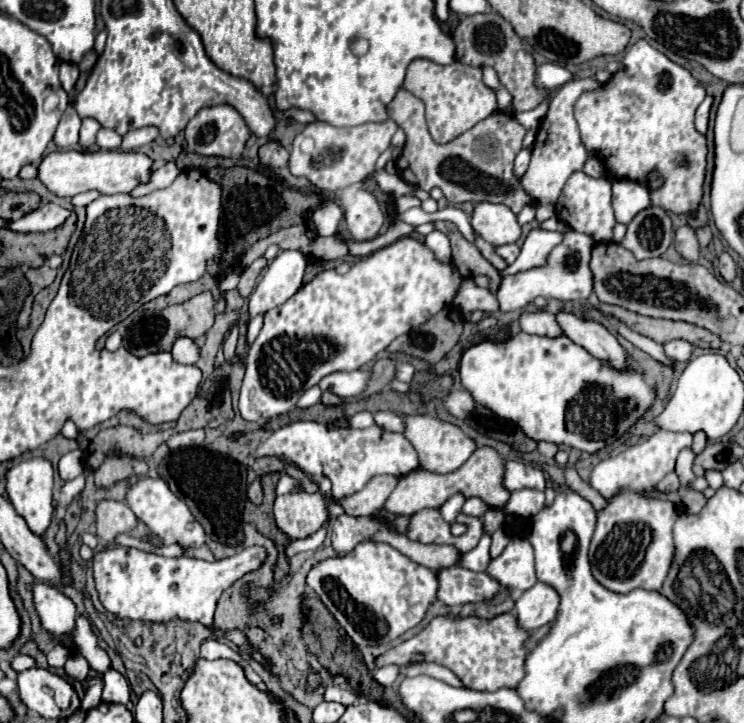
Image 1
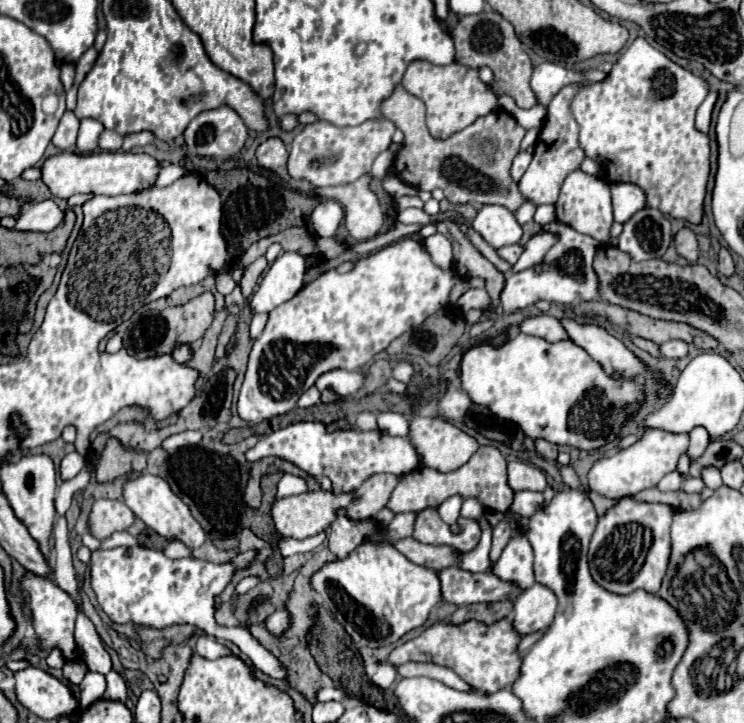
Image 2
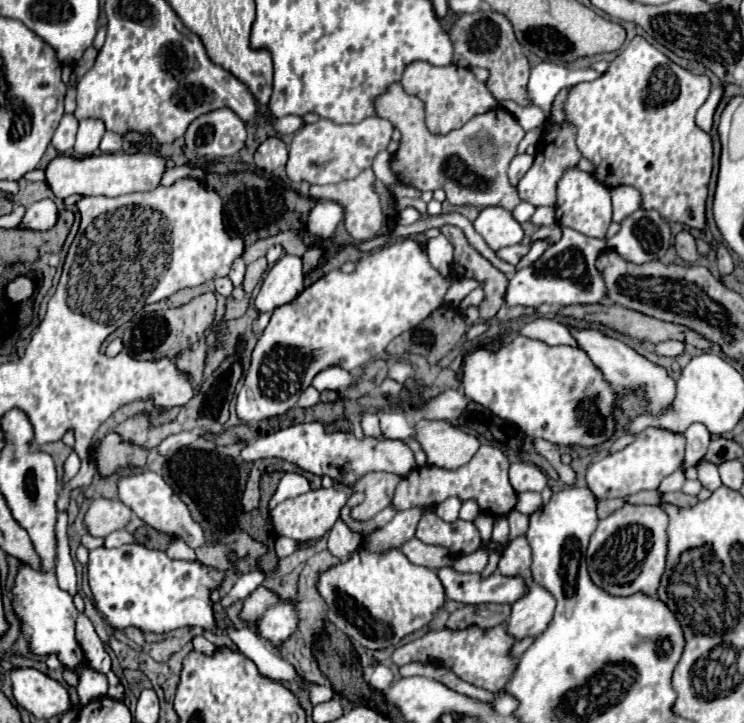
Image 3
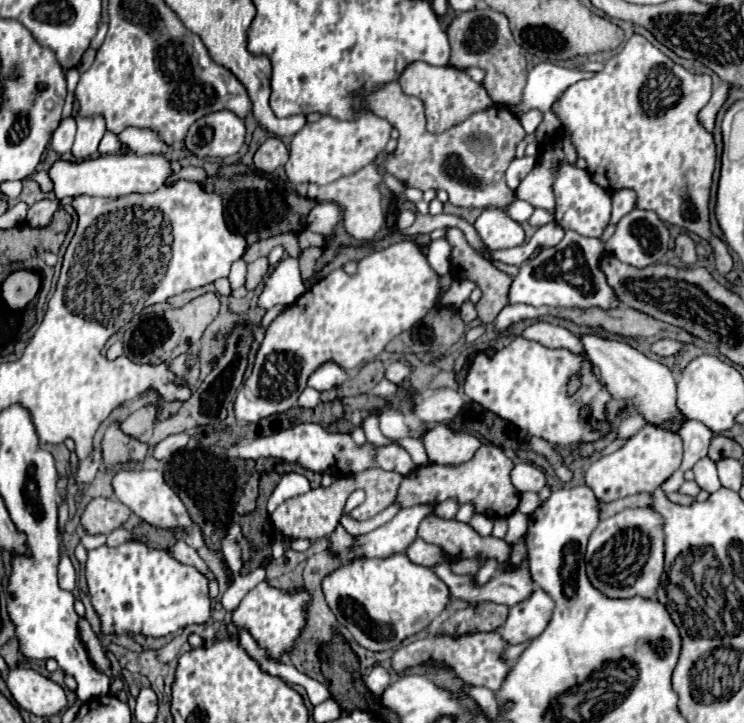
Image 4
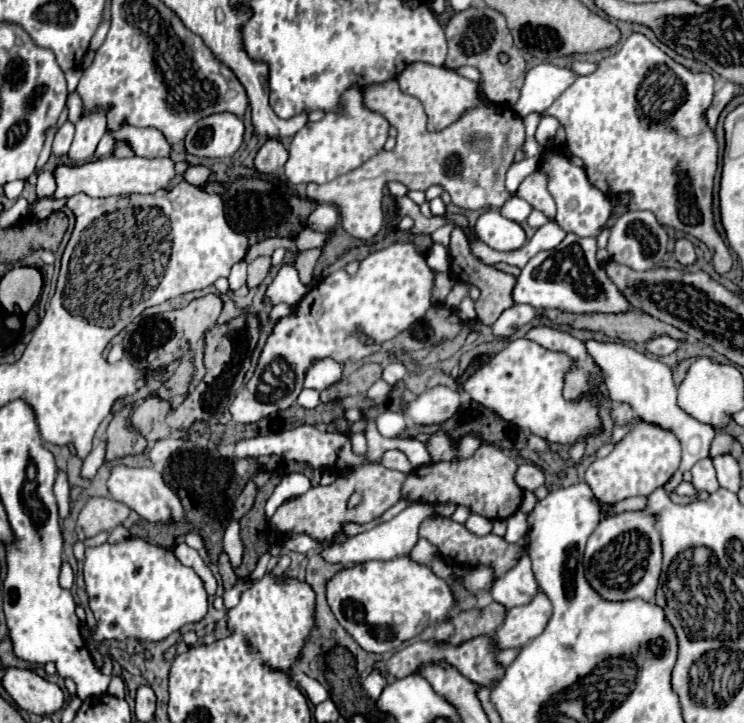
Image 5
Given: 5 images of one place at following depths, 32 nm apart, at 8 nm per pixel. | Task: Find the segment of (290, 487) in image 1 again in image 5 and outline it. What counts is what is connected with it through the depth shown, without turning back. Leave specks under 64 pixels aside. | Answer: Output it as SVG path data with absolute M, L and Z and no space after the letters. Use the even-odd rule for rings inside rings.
M284 474L282 480L280 480L280 484L276 486L274 494L266 502L266 518L270 520L270 516L274 514L274 510L284 500L290 500L294 496L300 496L300 494L304 494L308 490L310 490L310 480L304 474Z

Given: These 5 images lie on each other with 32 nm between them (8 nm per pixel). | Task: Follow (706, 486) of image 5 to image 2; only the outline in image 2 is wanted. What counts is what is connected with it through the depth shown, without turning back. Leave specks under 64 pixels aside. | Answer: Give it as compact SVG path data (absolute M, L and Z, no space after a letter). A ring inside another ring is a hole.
M704 468L704 470L702 470L702 480L704 480L706 486L712 488L712 490L716 490L716 488L722 486L722 478L720 478L720 474L718 474L716 468Z

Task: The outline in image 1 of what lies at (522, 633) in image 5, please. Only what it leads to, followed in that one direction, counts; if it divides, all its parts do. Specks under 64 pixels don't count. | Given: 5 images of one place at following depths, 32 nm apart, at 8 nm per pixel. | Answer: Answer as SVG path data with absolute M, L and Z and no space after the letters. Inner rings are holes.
M536 582L516 600L514 612L522 628L536 630L556 618L558 604L560 604L560 594L550 584Z

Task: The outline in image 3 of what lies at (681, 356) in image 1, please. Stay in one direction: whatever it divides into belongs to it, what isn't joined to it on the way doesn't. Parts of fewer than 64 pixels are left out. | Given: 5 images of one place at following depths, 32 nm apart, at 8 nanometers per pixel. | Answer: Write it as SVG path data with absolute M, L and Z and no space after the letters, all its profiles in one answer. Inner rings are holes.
M666 340L666 342L656 344L654 350L656 350L656 354L660 354L660 356L678 358L678 356L684 352L684 342L678 342L678 340Z

